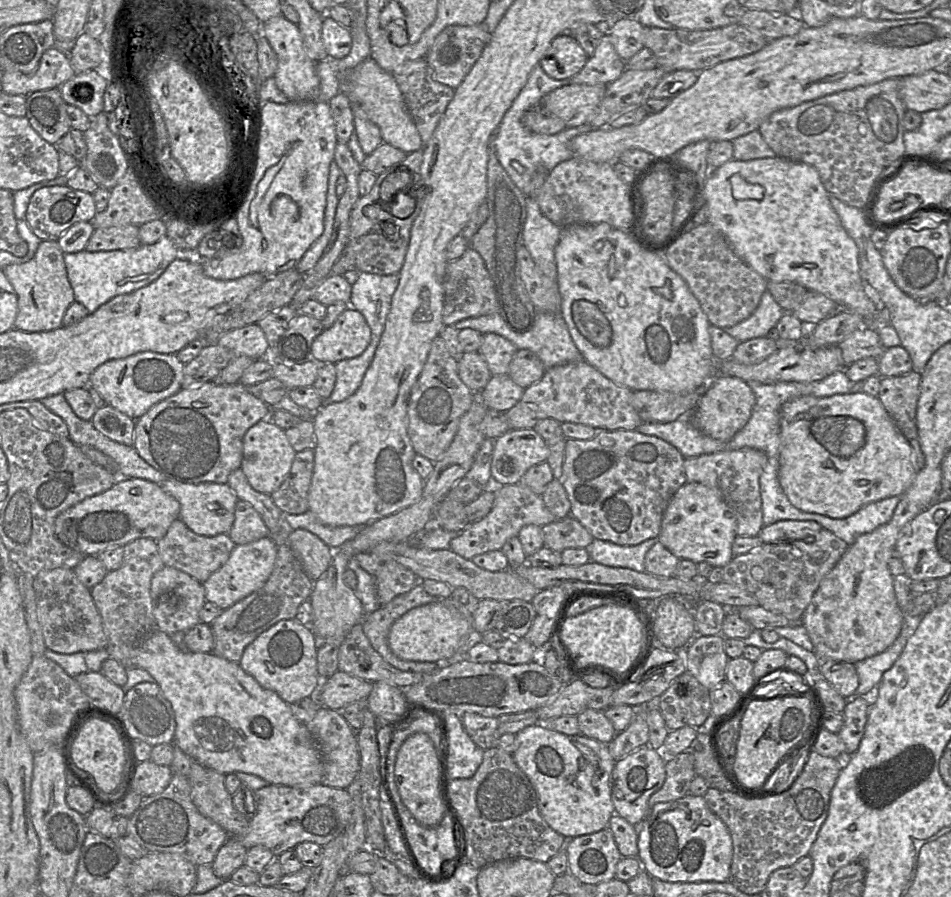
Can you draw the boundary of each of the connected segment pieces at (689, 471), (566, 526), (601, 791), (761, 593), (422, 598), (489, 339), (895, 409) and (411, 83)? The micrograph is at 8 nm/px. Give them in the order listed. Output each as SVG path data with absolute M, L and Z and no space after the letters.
M743 448L685 458L684 470L687 483L701 483L716 489L722 495L735 516L737 535L755 537L764 526L759 477L766 463L767 457L764 452Z
M568 516L542 526L545 547L561 553L568 548L587 548L594 537L575 518Z
M538 722L535 725L528 726L516 734L517 750L512 754L515 763L522 770L522 772L531 781L537 793L538 809L542 818L547 824L558 834L564 837L579 837L583 835L593 834L608 827L611 817L615 814L615 808L612 802L612 772L616 761L611 756L608 744L598 742L594 739L588 738L584 735L565 735L554 730L551 730L543 722Z
M822 527L813 542L796 540L762 543L746 554L736 555L724 566L723 582L736 585L756 597L766 610L801 621L821 580L834 568L849 545Z
M421 583L416 584L409 592L400 594L394 597L389 603L380 606L377 610L366 614L362 621L362 629L365 633L365 636L369 640L373 649L391 666L401 671L408 672L419 672L423 674L429 674L439 669L439 664L435 662L418 662L418 661L407 661L397 657L390 649L388 645L388 633L392 624L400 618L403 614L409 611L412 608L422 606L428 603L438 601L439 599L445 598L436 598L429 595L422 587Z
M494 333L483 335L482 344L477 352L486 361L493 376L506 375L517 347L508 339Z
M912 370L901 376L882 377L878 394L885 410L911 446L911 461L916 471L925 466L925 456L920 447L916 425L920 385L920 373Z
M426 59L408 61L392 72L402 93L406 108L421 137L423 147L430 140L447 105L454 96L455 89L435 80L434 71Z

